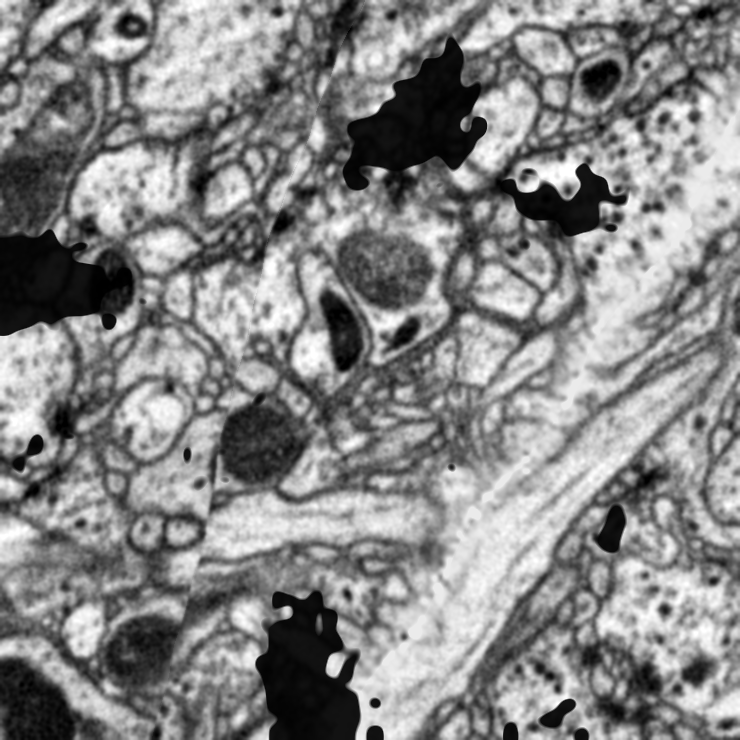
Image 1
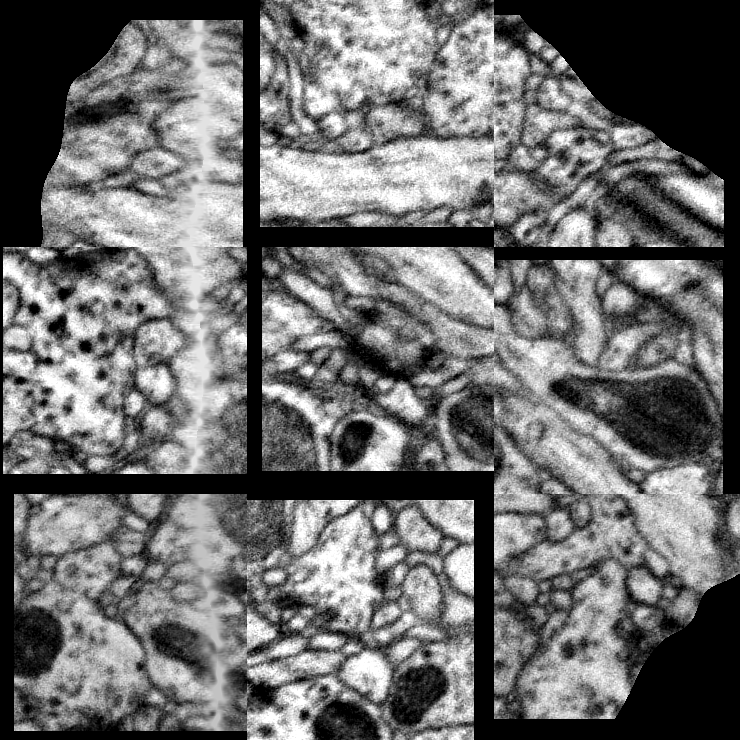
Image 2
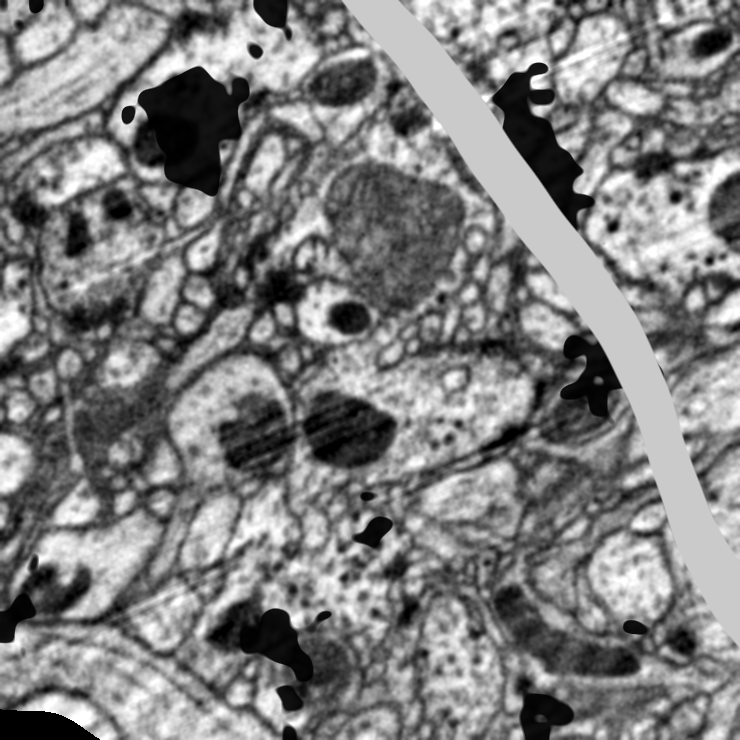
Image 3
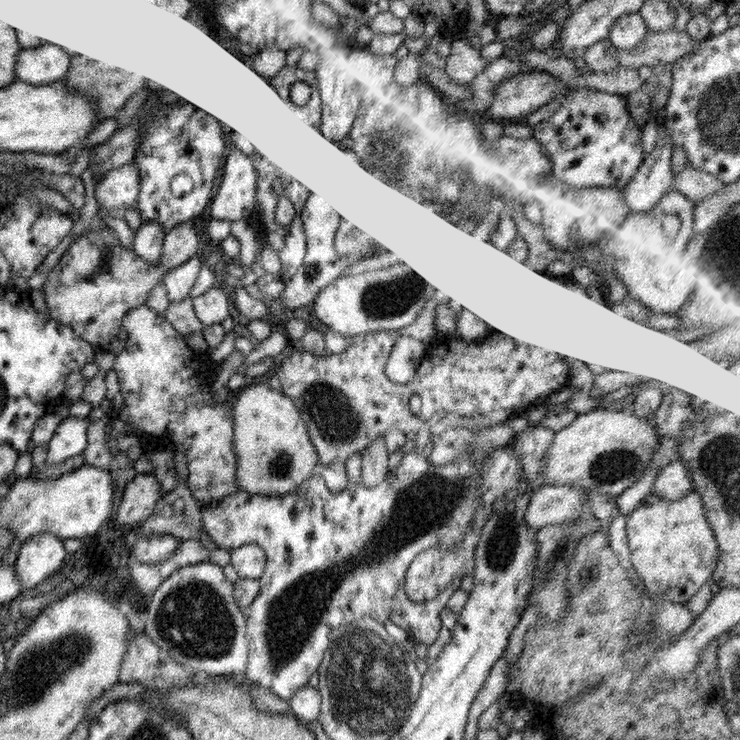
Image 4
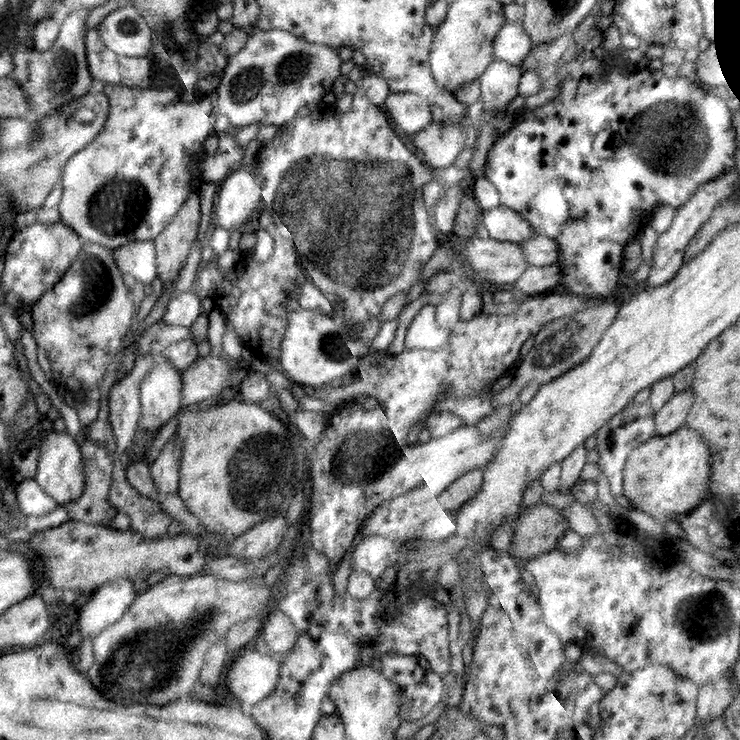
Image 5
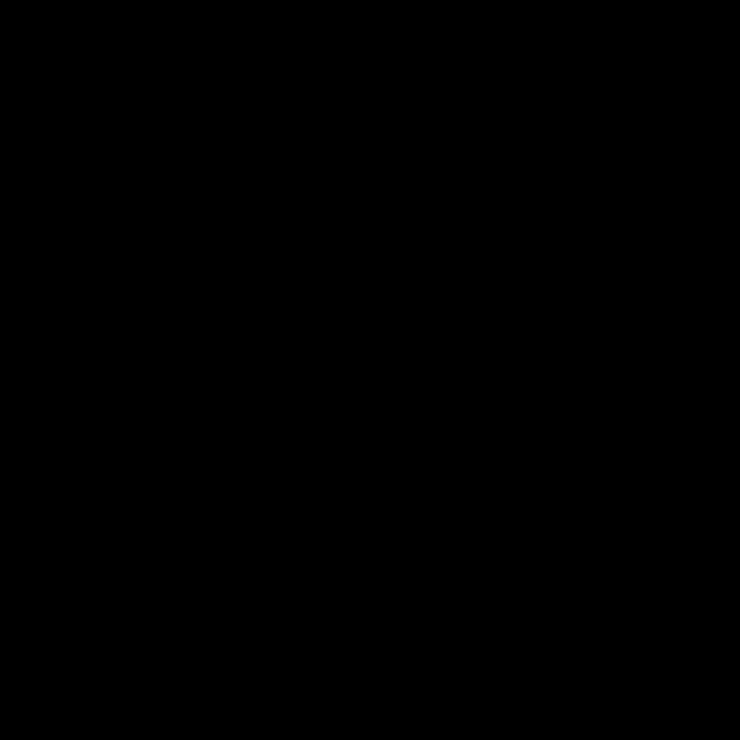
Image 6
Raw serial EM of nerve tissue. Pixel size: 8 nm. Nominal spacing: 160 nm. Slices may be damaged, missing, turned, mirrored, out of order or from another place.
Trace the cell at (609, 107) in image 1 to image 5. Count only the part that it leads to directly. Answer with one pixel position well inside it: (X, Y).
(559, 5)

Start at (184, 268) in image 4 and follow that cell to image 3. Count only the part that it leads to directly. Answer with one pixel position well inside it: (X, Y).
(158, 301)

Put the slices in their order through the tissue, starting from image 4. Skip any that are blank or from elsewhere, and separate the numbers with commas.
4, 3, 5, 2, 1

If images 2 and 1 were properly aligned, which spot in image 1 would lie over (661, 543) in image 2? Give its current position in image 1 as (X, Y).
(51, 530)

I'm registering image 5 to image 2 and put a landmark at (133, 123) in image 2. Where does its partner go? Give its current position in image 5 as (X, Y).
(731, 405)

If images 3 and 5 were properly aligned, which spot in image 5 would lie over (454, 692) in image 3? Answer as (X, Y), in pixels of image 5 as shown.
(530, 686)

